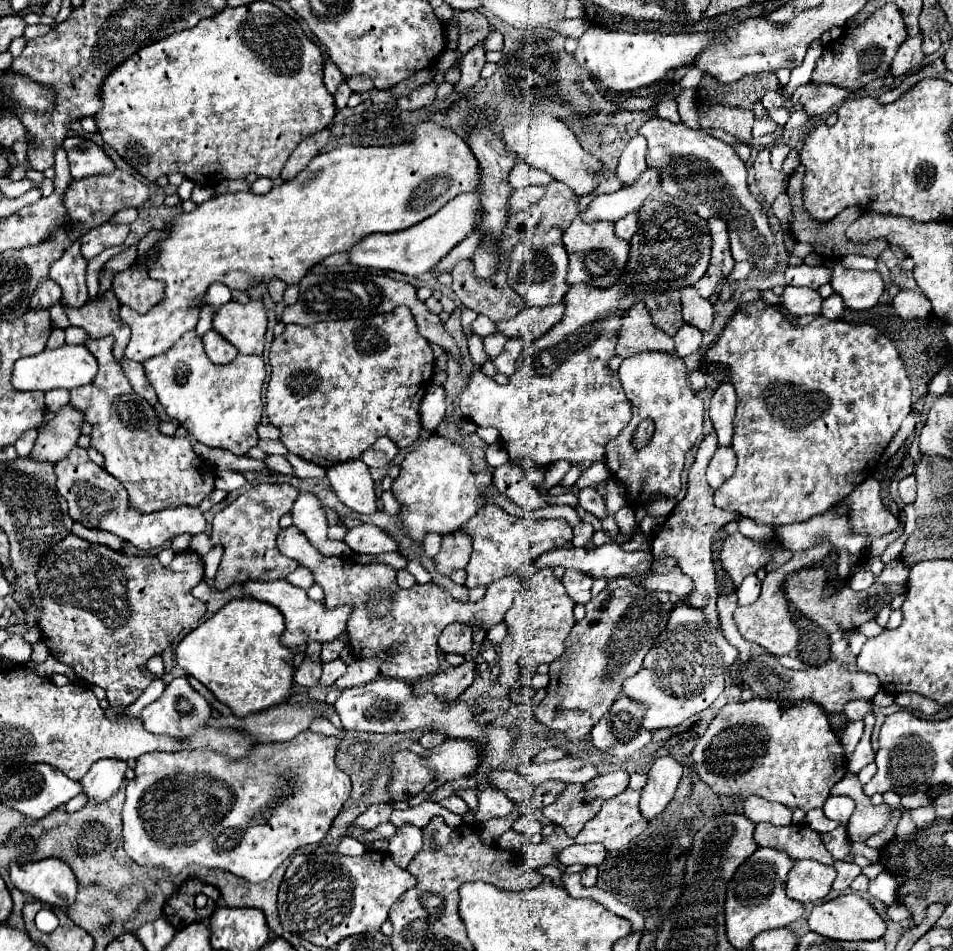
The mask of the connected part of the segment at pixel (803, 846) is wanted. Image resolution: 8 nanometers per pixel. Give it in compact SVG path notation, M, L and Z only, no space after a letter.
M757 823L755 841L759 847L775 847L779 851L787 851L793 859L815 859L827 865L833 865L833 857L825 849L821 835L811 827L803 825L787 825L777 827L773 823Z

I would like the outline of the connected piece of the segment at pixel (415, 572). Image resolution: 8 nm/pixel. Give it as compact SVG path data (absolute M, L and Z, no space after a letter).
M409 561L407 571L417 579L417 583L429 583L429 571L419 563L419 561Z

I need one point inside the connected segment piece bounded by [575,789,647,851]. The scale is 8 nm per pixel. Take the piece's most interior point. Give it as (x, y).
(619, 821)

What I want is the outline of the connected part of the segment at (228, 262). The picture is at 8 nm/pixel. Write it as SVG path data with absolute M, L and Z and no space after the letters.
M421 123L419 127L415 127L415 139L411 143L405 143L405 145L395 145L395 147L355 147L355 145L341 145L329 153L321 153L317 155L309 167L305 171L299 173L297 179L293 181L285 181L277 187L273 187L267 195L255 195L255 193L225 193L225 195L215 195L211 197L209 201L197 205L191 213L181 213L181 215L175 215L171 219L171 227L167 229L169 231L169 237L167 239L161 239L155 247L153 247L153 253L145 253L145 255L139 255L135 259L135 263L143 261L145 267L147 267L147 273L149 277L153 279L159 279L165 283L165 299L157 305L151 307L151 311L147 311L145 315L139 315L137 311L121 305L121 311L119 311L119 317L131 327L131 341L125 349L125 355L127 359L131 361L147 361L159 353L165 353L185 331L189 329L195 329L197 321L199 321L199 313L201 313L201 303L203 303L203 297L209 289L211 283L223 283L227 285L231 291L237 289L237 291L247 291L259 283L269 283L271 279L281 279L283 283L287 285L297 285L305 275L307 271L317 265L319 261L323 261L325 257L333 255L333 253L339 253L339 251L349 251L351 247L355 247L359 243L359 239L371 235L371 233L395 233L399 229L407 229L423 219L427 219L429 215L437 213L449 199L461 195L461 193L467 193L467 191L475 191L477 189L477 183L479 183L479 163L475 163L475 157L471 155L471 149L467 147L467 143L463 139L459 139L455 133L447 131L445 127L439 127L435 123Z

